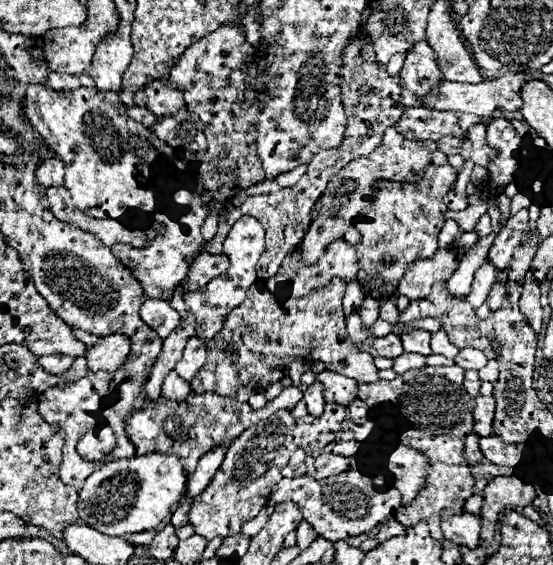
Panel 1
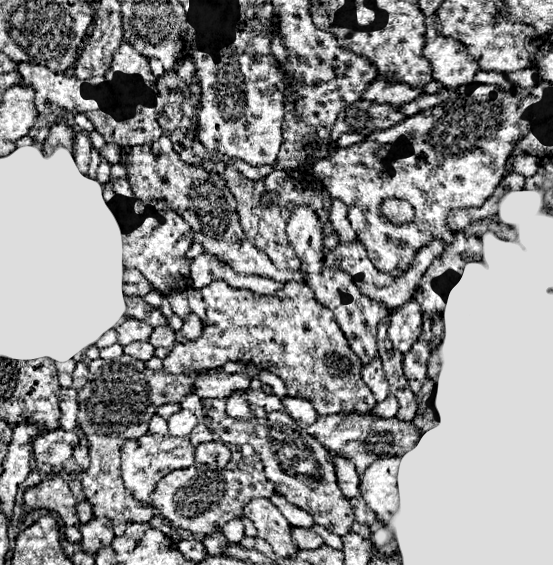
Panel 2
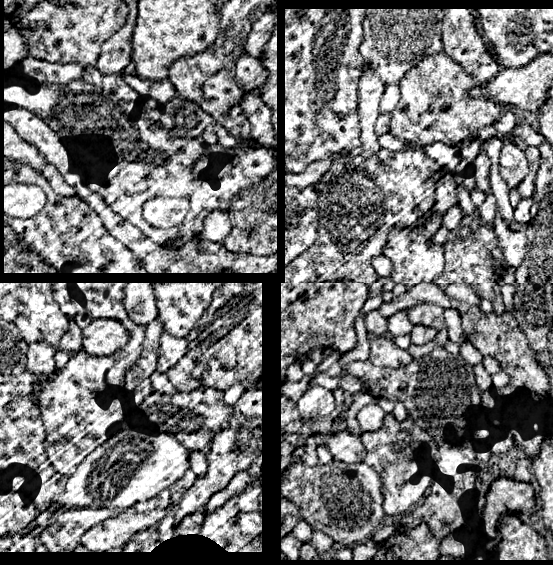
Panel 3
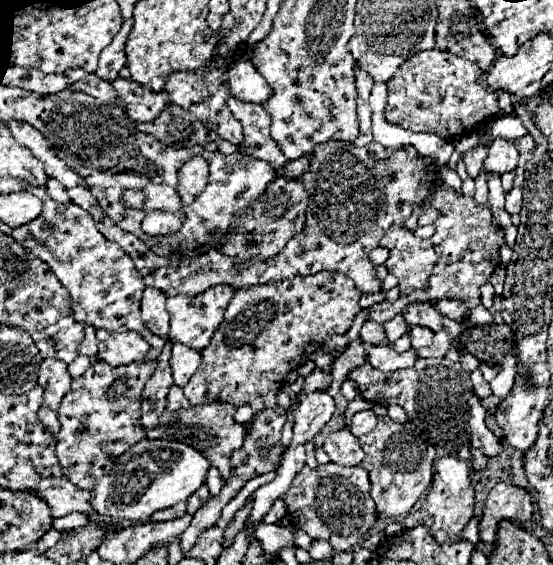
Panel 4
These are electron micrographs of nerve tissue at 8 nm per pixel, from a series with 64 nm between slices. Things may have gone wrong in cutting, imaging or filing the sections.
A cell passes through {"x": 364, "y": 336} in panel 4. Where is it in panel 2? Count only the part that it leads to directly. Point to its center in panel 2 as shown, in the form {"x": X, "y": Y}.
{"x": 192, "y": 326}

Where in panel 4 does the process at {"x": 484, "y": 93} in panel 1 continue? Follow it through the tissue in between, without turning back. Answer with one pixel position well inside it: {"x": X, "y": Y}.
{"x": 521, "y": 75}

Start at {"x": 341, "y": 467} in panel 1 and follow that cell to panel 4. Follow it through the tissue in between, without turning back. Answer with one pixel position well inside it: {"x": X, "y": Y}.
{"x": 344, "y": 449}

